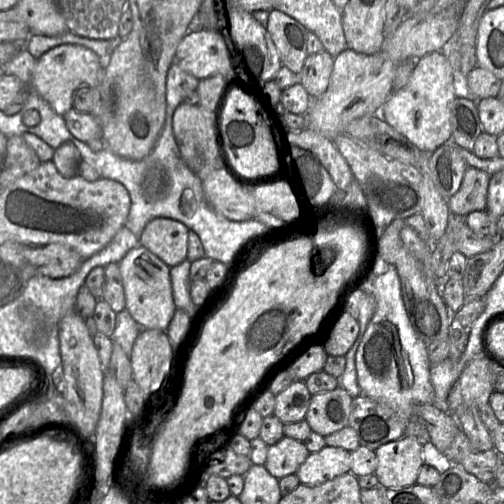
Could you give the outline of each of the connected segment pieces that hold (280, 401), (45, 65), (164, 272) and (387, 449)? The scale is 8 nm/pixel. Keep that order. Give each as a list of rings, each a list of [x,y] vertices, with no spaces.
[[[293,381],[275,396],[274,416],[283,424],[304,420],[311,397],[304,381]]]
[[[80,45],[57,46],[39,59],[32,74],[32,84],[36,92],[49,103],[52,109],[63,116],[73,108],[75,92],[81,87],[96,87],[103,81],[105,60],[94,51]]]
[[[141,245],[131,249],[119,262],[125,292],[126,309],[142,329],[167,330],[176,306],[170,277],[170,267]]]
[[[413,435],[387,442],[376,450],[375,475],[384,489],[403,488],[416,483],[418,472],[424,464],[423,439]]]

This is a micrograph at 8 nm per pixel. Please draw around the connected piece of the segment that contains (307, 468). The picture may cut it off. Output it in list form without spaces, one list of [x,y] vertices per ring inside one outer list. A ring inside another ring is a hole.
[[[325,446],[318,452],[310,453],[295,474],[301,484],[315,486],[350,472],[351,465],[351,452],[341,447]]]

